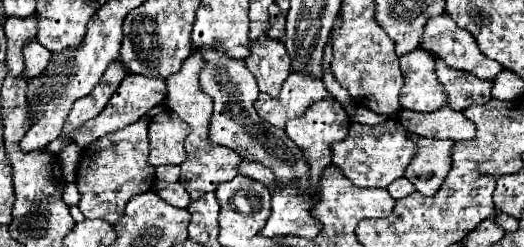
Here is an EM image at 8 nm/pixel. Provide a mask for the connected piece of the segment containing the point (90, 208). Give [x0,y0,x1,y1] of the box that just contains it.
[78,118,156,224]

